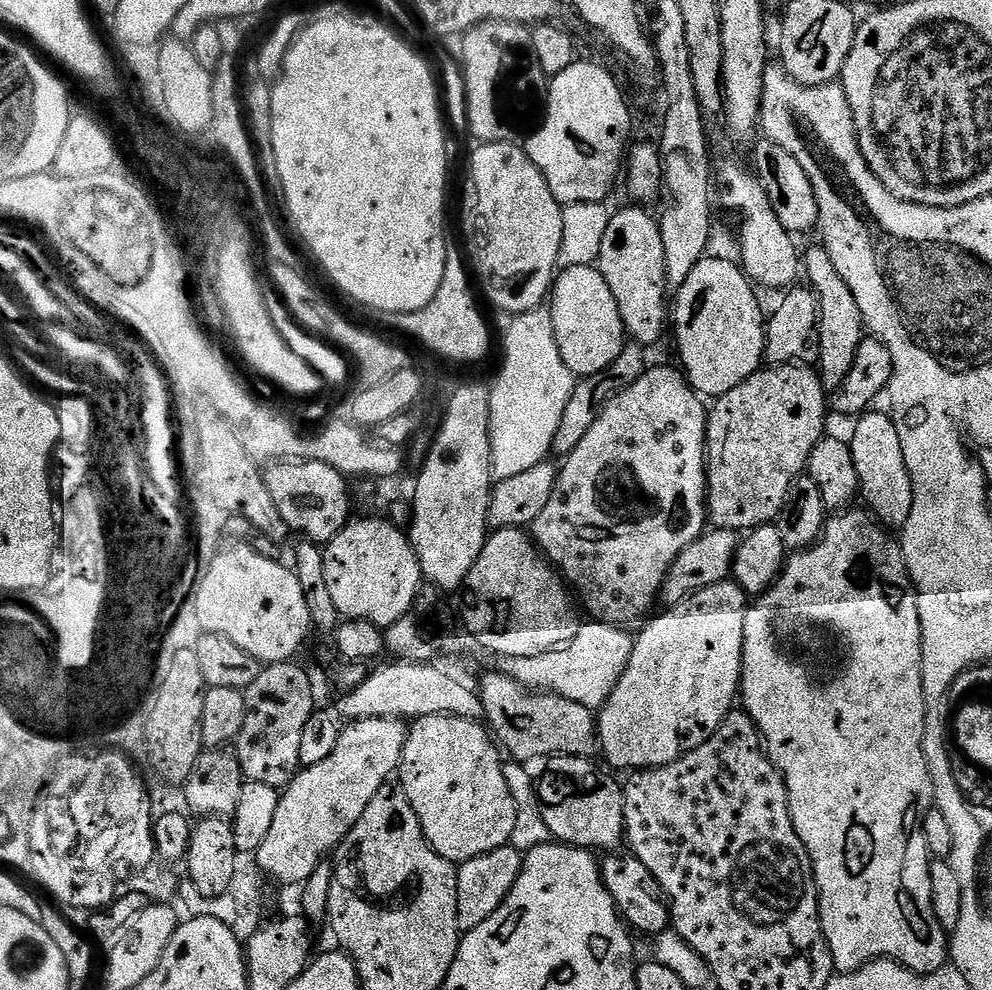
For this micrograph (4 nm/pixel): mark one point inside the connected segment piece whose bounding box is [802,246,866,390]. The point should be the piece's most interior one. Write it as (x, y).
(840, 325)

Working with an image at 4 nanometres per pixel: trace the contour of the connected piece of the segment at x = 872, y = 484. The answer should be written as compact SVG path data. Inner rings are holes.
M869 410L855 421L856 429L850 435L850 447L854 458L854 470L858 470L859 499L864 499L863 507L885 529L903 529L906 518L910 518L910 510L914 506L914 486L910 482L910 474L906 470L906 457L902 454L902 438L898 438L898 430L894 426L891 415L887 411Z

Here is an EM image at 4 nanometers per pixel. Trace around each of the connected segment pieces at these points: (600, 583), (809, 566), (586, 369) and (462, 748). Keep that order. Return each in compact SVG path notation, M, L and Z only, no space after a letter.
M645 367L638 382L626 386L626 390L622 390L617 396L608 400L603 410L598 414L594 426L590 426L590 430L587 431L586 438L582 438L582 442L578 442L578 446L570 455L563 457L556 474L556 485L550 494L550 500L543 507L542 514L538 514L538 518L530 526L536 547L555 565L559 575L571 585L574 592L574 587L576 587L577 593L575 592L575 595L578 600L578 595L580 595L580 600L584 603L585 608L583 611L585 613L588 611L592 615L589 617L593 621L612 624L617 628L627 629L632 626L628 624L637 623L636 625L639 625L653 611L653 609L651 610L652 603L657 603L660 588L664 585L664 579L670 566L678 558L678 554L682 554L682 550L686 550L686 546L690 546L690 542L694 542L706 531L706 487L708 485L706 441L709 409L706 407L705 401L689 386L683 371L673 368Z
M845 510L833 515L824 525L823 532L820 533L819 540L811 544L808 548L793 551L784 561L784 571L777 576L776 581L770 585L765 592L755 597L754 602L749 603L746 614L746 630L744 631L744 670L740 674L739 695L742 697L743 711L747 712L749 718L756 723L756 730L760 734L764 745L768 761L780 771L780 777L784 780L784 785L788 791L788 805L790 806L790 818L794 822L794 830L798 838L806 846L808 856L812 860L812 873L816 879L816 892L820 896L820 925L824 931L824 937L828 943L828 949L832 955L832 966L837 973L853 972L864 964L872 960L895 960L896 963L904 965L912 972L921 974L926 972L936 972L945 967L950 960L950 940L946 935L946 929L940 925L938 918L934 918L934 902L932 901L932 891L930 890L930 857L926 846L926 834L924 833L924 813L934 804L934 782L930 782L930 770L926 770L926 758L922 750L922 734L924 733L924 719L928 711L926 710L926 698L922 690L922 626L918 618L918 598L916 588L912 585L910 574L906 570L904 555L900 549L899 539L895 535L889 534L867 511L852 512Z
M587 264L564 268L550 289L550 311L558 354L573 376L583 378L598 374L622 354L626 343L622 314L618 314L618 302L614 302L614 294L610 294L610 286L606 286L599 267Z
M421 716L408 729L398 769L398 787L406 794L428 844L457 866L509 843L516 832L516 800L500 761L501 749L483 723L457 716Z

